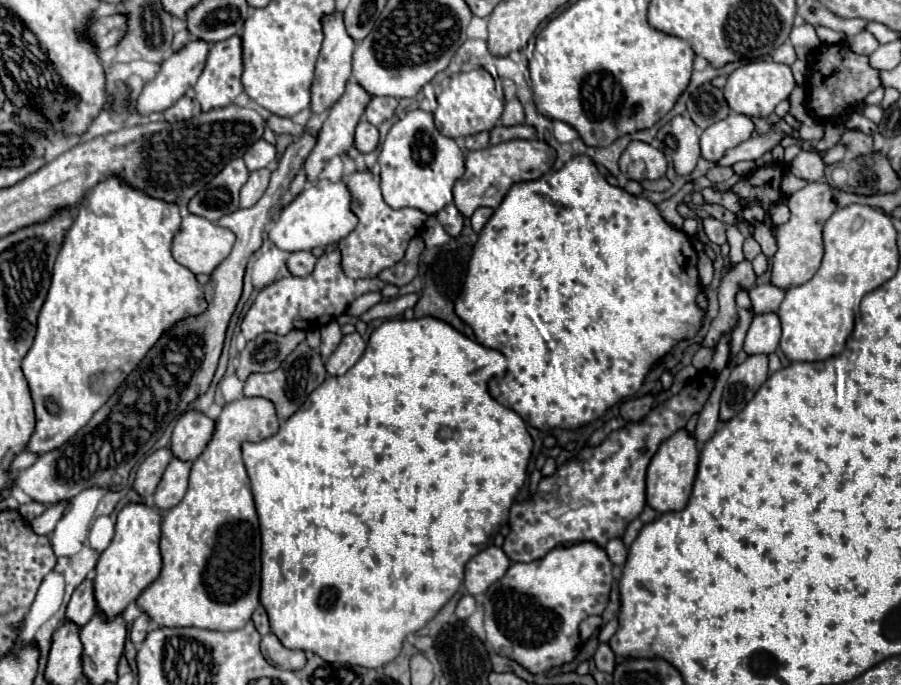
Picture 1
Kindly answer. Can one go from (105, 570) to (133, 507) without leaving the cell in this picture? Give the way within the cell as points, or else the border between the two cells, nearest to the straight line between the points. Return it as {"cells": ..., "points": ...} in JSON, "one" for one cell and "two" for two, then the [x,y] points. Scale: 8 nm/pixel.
{"cells":"one","points":[[102,567],[122,546],[125,535],[123,524]]}

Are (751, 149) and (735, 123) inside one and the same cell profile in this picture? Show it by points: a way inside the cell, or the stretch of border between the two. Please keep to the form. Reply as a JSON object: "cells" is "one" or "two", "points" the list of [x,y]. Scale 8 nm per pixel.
{"cells":"two","points":[[717,164],[726,155],[728,150],[743,144],[751,136]]}

